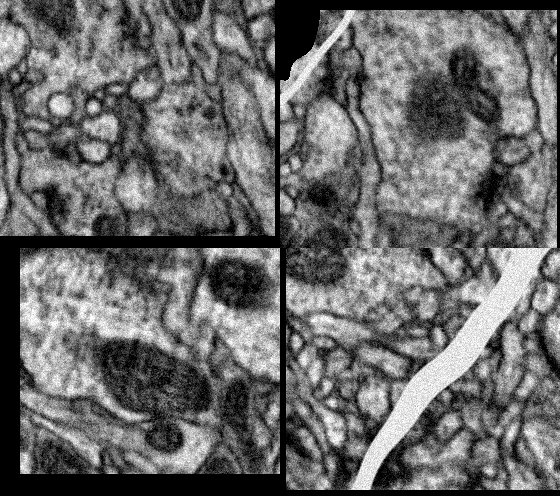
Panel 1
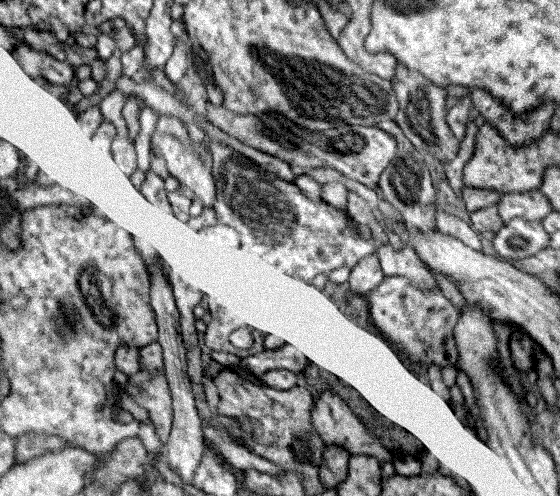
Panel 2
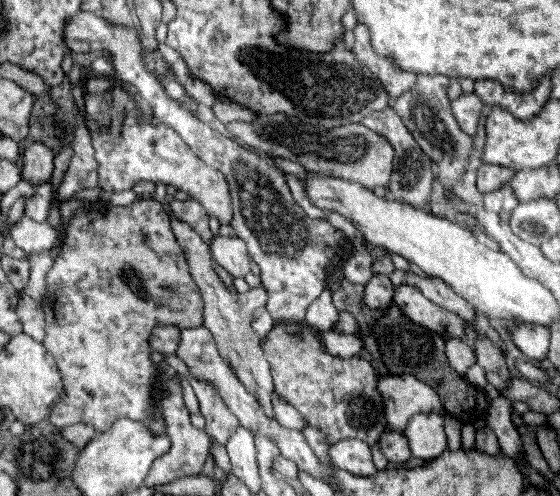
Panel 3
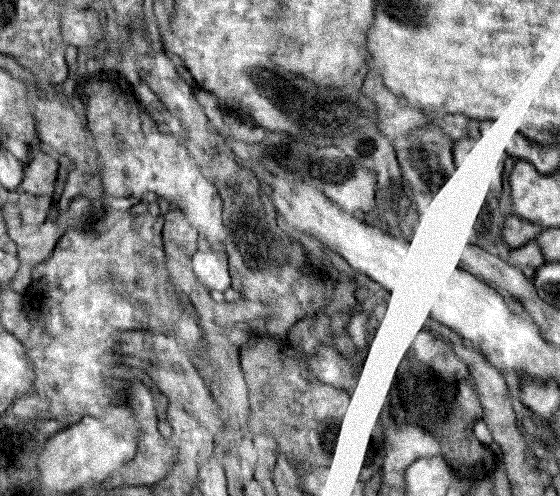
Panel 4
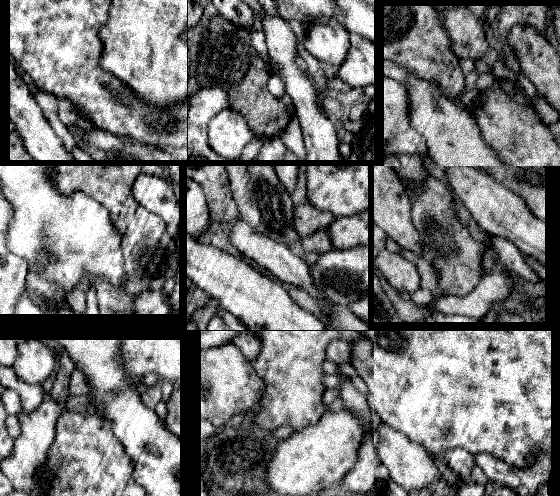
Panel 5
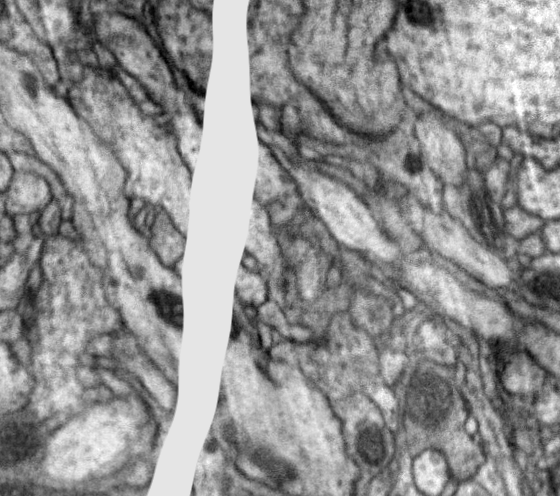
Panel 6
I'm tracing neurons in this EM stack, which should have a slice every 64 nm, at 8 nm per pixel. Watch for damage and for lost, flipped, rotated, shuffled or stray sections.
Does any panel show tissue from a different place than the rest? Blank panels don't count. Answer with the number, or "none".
none

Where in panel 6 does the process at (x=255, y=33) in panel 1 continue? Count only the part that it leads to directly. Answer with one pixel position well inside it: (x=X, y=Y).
(x=534, y=245)

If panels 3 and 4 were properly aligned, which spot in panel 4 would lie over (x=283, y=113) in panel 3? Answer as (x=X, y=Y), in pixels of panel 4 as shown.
(x=279, y=130)

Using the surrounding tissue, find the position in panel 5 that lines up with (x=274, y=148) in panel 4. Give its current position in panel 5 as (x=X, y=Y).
(x=117, y=151)

